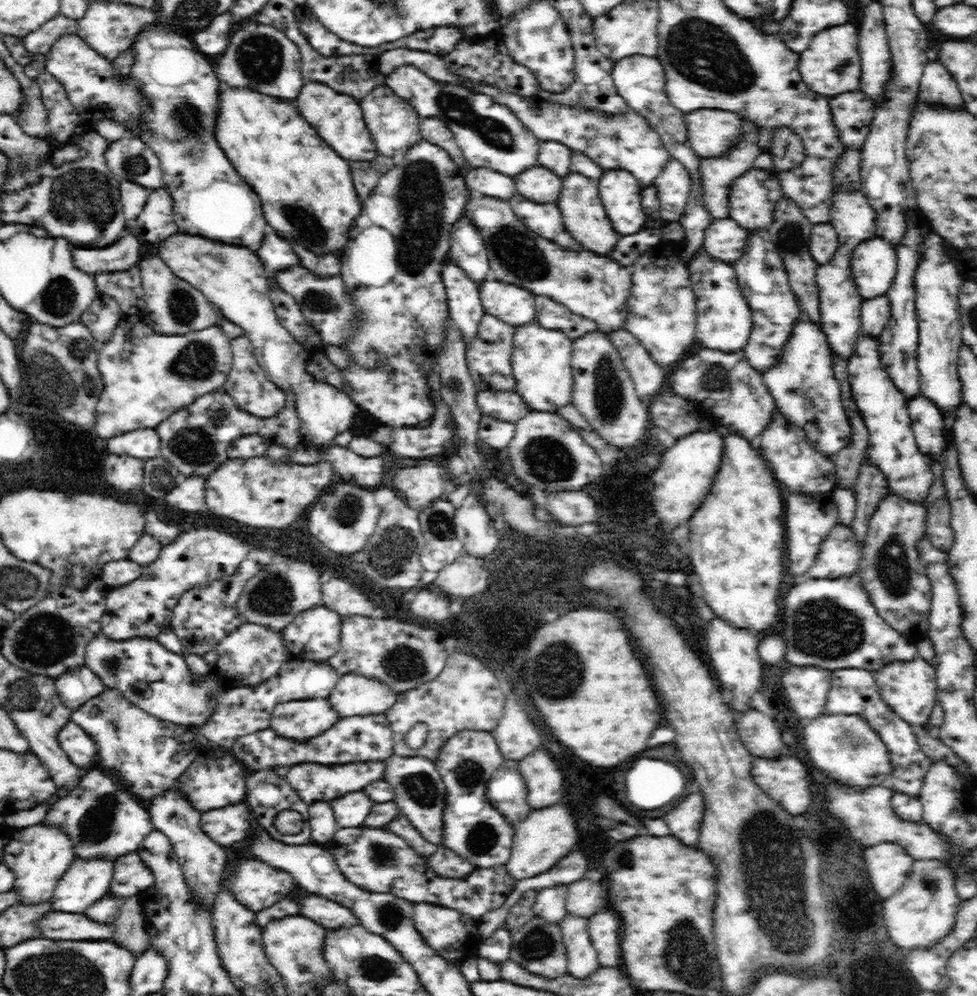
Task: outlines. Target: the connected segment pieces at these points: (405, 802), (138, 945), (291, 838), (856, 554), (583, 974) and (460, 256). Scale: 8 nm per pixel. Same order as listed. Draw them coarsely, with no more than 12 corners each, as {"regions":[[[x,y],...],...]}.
{"regions":[[[393,755],[381,780],[440,846],[446,787],[433,761]],[[139,896],[125,898],[113,922],[113,941],[137,959],[149,948]],[[274,771],[247,779],[249,810],[254,823],[286,845],[310,845],[306,821],[296,835],[274,825],[282,810],[300,812],[308,806]],[[838,524],[821,542],[808,576],[843,581],[859,570],[861,546]],[[567,914],[559,926],[567,973],[578,980],[601,967],[588,917]],[[462,216],[449,260],[480,286],[490,276],[482,234]]]}

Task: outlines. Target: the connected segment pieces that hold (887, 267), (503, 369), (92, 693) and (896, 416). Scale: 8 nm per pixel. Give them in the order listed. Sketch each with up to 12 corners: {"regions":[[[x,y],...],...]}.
{"regions":[[[882,238],[853,250],[850,269],[862,299],[886,295],[897,250]],[[483,314],[465,352],[478,390],[516,392],[518,327]],[[85,665],[54,679],[75,711],[107,688]],[[862,333],[848,362],[867,458],[902,500],[926,500],[931,461],[908,399]]]}

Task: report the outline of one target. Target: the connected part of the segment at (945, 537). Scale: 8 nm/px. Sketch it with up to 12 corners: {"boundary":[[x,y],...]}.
{"boundary":[[948,504],[930,506],[926,536],[948,553],[955,536],[948,524]]}

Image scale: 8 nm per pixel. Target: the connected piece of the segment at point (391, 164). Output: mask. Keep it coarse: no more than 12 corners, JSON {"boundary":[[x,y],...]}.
{"boundary":[[382,154],[350,161],[356,193],[364,201],[398,159]]}

